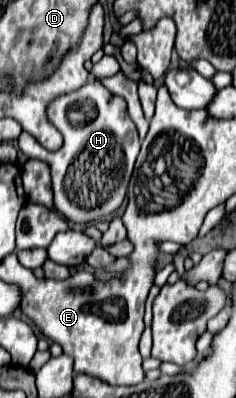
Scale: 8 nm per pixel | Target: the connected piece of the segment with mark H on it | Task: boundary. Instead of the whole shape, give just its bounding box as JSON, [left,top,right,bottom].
[17,80,141,224]

